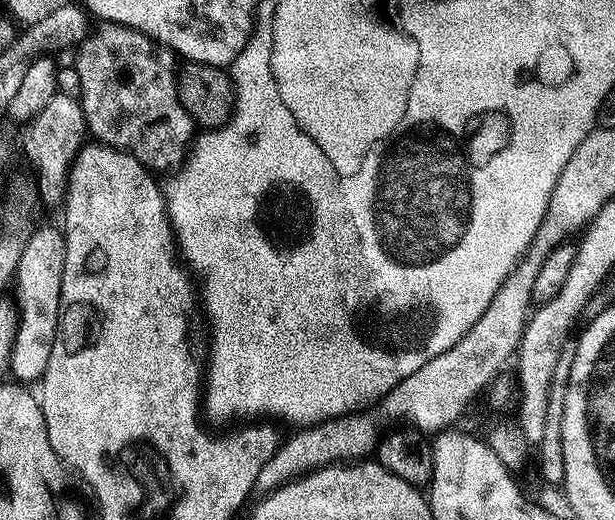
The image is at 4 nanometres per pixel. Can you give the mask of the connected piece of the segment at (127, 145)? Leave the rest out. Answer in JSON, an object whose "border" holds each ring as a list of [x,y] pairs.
{"border":[[[106,21],[98,24],[99,28],[92,30],[82,43],[78,44],[77,52],[79,56],[73,60],[75,72],[81,77],[81,93],[79,94],[79,102],[83,105],[83,116],[87,122],[88,132],[98,142],[106,143],[108,147],[116,147],[119,151],[128,151],[133,157],[137,157],[137,161],[141,161],[152,172],[160,173],[169,167],[176,168],[184,159],[189,144],[192,142],[193,136],[197,131],[197,124],[191,118],[191,114],[187,112],[181,105],[181,101],[177,97],[177,85],[175,84],[175,76],[177,74],[177,59],[168,47],[162,47],[160,43],[150,39],[148,35],[142,35],[140,31],[134,31],[131,27],[126,27],[120,23],[108,23]]]}

